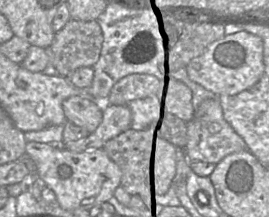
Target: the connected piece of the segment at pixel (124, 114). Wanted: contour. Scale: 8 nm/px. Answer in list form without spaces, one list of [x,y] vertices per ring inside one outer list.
[[[108,97],[94,98],[94,103],[102,111],[102,120],[96,130],[85,139],[64,145],[63,149],[76,153],[102,149],[107,141],[130,128],[131,112],[126,105],[111,105],[106,108],[109,105]]]

